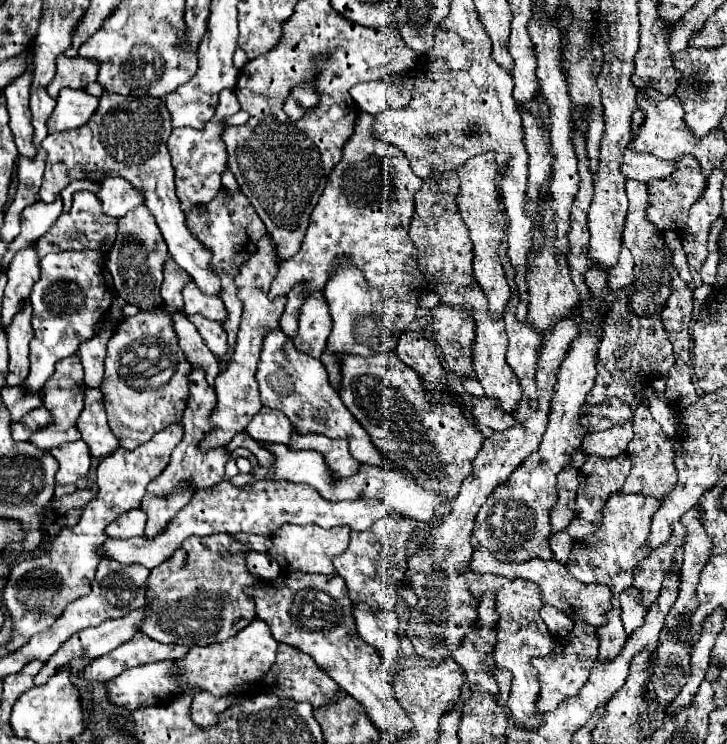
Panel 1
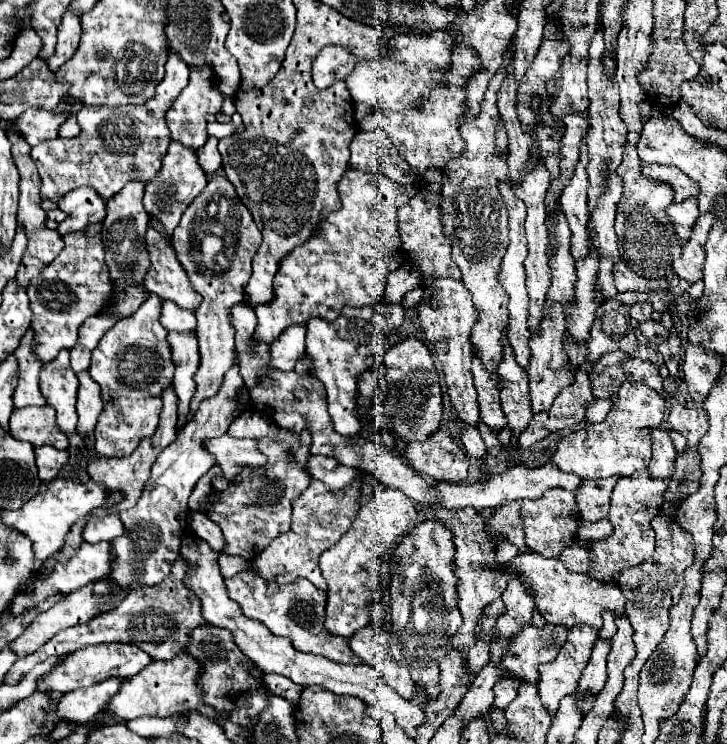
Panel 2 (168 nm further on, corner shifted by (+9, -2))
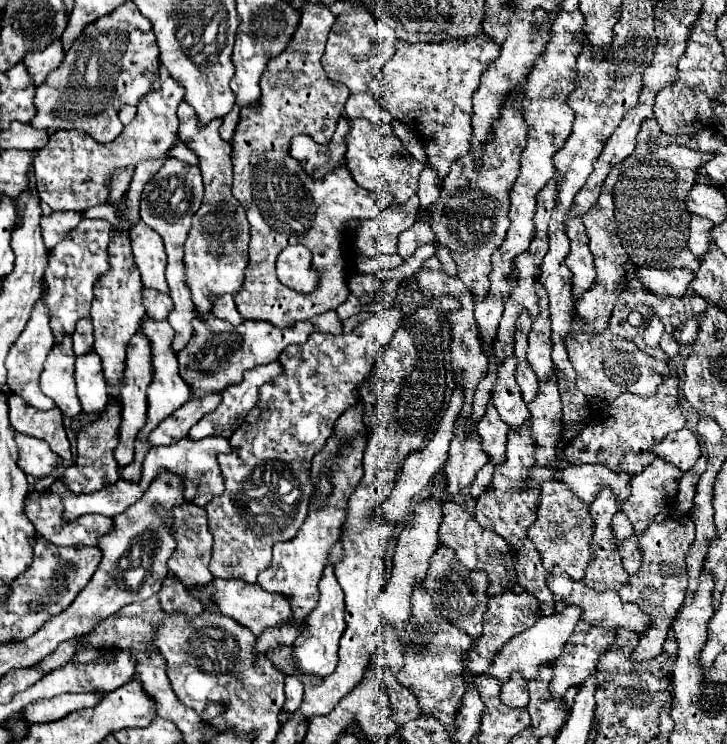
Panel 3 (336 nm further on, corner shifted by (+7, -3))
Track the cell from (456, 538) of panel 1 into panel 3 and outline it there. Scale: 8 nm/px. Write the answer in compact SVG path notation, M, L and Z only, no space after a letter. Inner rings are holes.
M416 581L412 589L412 619L408 621L406 629L398 633L400 643L404 647L404 667L396 673L396 679L410 689L420 709L432 717L436 717L444 725L452 725L452 717L456 715L458 703L466 691L466 683L462 679L462 665L460 653L472 647L472 637L462 629L448 623L446 617L436 611L436 603L430 591L424 587L422 581Z

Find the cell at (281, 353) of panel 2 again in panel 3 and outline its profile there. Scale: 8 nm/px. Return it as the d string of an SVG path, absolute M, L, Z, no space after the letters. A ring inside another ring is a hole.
M272 361L272 363L268 363L268 365L260 365L260 367L256 367L256 369L248 371L248 373L244 373L242 383L230 385L230 387L222 393L222 403L218 405L218 409L212 411L212 413L208 413L206 417L202 417L200 423L196 423L196 425L190 429L190 437L192 437L192 439L202 439L202 437L210 437L210 435L230 437L230 435L238 429L240 421L248 415L248 411L256 407L258 397L260 397L260 387L262 387L264 383L272 381L274 377L282 375L282 373L284 373L284 367L282 367L280 361Z

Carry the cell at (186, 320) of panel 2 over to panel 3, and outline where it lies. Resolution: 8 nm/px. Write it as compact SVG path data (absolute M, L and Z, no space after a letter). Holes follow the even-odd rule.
M144 289L144 305L146 305L146 315L156 321L168 319L168 313L174 309L170 295L154 289Z

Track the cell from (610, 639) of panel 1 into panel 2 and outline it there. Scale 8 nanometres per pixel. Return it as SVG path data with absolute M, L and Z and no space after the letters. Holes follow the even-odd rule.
M598 640L592 650L592 658L582 672L582 680L578 680L578 692L590 690L590 694L592 694L590 700L586 700L586 704L582 704L582 716L586 716L586 712L590 712L594 696L602 690L602 684L606 682L606 656L608 656L608 652L610 652L610 640Z

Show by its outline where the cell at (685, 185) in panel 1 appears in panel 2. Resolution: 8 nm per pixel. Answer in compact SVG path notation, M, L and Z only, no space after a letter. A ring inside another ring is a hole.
M688 198L684 202L674 202L670 204L670 208L666 210L666 214L672 218L674 226L676 226L676 232L680 236L680 240L688 240L690 238L690 232L700 216L698 212L698 202L694 198Z

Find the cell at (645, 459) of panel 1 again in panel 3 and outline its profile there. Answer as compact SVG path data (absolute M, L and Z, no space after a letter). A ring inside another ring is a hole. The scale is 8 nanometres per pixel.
M680 429L670 433L660 445L656 445L656 455L672 465L676 465L682 473L690 471L700 457L700 445L696 435L690 429Z

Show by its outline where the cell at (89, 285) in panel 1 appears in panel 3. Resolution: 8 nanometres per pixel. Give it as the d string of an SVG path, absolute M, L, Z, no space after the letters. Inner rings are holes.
M82 219L76 229L72 229L64 241L60 241L52 253L48 267L44 271L44 303L50 313L50 327L60 343L66 335L72 335L76 323L90 315L90 305L94 301L94 285L98 279L110 271L110 227L102 219Z

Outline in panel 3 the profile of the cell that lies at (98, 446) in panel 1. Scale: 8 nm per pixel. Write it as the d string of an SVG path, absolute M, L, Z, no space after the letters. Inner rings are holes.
M94 351L76 359L76 393L84 413L100 415L106 409L108 385L104 381L100 357L96 357Z

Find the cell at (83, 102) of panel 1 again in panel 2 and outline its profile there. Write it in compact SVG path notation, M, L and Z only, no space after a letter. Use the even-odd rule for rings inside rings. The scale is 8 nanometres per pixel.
M28 108L24 114L20 114L14 122L12 128L14 132L22 132L26 136L26 142L30 146L36 146L44 140L56 138L60 124L66 120L64 114L54 114L38 108Z

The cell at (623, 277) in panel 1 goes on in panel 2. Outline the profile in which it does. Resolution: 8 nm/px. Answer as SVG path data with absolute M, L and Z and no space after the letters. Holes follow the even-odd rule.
M618 262L614 266L614 276L616 276L616 286L618 292L626 290L636 290L636 292L652 292L652 290L668 290L670 288L670 278L664 280L646 280L632 272L624 262Z

